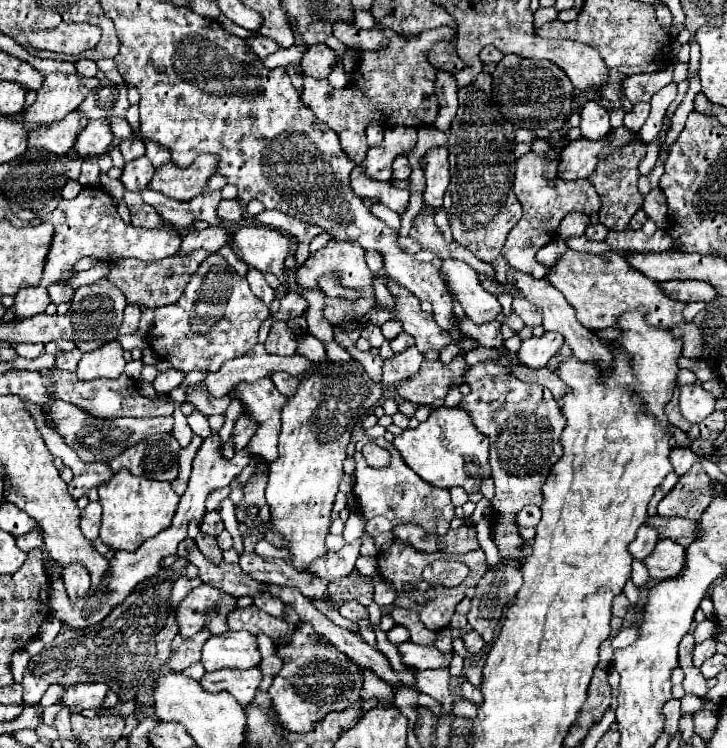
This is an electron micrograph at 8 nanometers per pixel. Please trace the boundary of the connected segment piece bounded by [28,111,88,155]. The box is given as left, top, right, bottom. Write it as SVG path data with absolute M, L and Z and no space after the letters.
M72 111L62 121L32 129L28 135L28 145L42 147L56 155L66 155L72 149L76 137L84 129L84 125L88 125L88 119L82 119L82 117L78 117L76 111Z

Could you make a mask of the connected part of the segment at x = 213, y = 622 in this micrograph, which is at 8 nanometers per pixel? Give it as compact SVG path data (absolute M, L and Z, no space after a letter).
M200 585L192 589L176 609L176 621L182 637L192 637L204 625L212 631L212 635L220 635L226 631L226 613L236 607L236 597L226 595L224 591Z

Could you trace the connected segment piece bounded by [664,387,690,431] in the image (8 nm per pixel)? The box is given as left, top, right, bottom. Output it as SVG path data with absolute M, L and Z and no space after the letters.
M678 387L674 389L674 395L672 395L670 403L664 407L664 413L666 413L668 421L670 421L674 427L678 427L678 429L682 429L682 431L688 431L688 429L690 429L690 423L682 417L682 413L680 413L680 409L678 409Z

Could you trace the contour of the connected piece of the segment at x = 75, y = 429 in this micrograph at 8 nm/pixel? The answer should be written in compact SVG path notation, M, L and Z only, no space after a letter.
M52 401L52 421L56 421L56 431L70 445L84 463L100 461L108 463L112 457L120 455L124 449L140 443L142 439L156 435L156 433L170 433L174 419L172 417L158 417L158 419L130 419L130 417L116 417L116 419L92 419L82 409L68 405L68 401Z

